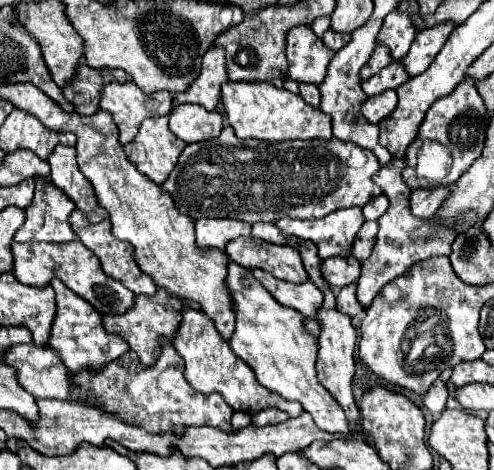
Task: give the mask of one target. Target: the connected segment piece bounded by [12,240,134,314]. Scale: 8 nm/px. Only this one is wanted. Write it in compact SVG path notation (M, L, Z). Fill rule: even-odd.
M78 240L58 246L54 246L54 242L12 242L12 252L12 274L22 284L42 288L52 278L60 278L72 292L90 302L100 314L124 314L134 304L134 294L114 278L110 280L110 276L102 272L98 258L94 258L94 254L90 254L90 250L86 250L86 246L82 246Z

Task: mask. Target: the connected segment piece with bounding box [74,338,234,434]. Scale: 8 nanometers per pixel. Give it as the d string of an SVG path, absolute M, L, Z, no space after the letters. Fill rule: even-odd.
M160 338L160 348L162 350L152 366L142 366L142 362L132 356L134 352L126 352L114 362L104 364L100 370L84 368L76 372L74 382L82 386L82 394L86 394L86 398L94 398L94 402L86 402L86 406L98 408L104 414L118 414L124 422L138 424L154 434L184 434L184 428L188 426L214 426L230 434L230 430L234 430L230 424L234 410L230 410L218 394L198 394L198 390L186 382L182 358L178 358L178 352L168 338Z

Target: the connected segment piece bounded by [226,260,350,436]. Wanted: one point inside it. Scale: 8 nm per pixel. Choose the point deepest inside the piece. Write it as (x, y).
(270, 337)

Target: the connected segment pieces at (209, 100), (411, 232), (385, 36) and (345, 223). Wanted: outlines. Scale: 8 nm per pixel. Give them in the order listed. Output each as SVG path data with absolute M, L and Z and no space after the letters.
M210 48L202 58L200 76L182 92L174 94L174 106L178 104L200 104L206 110L214 110L220 100L220 86L228 80L224 50Z
M392 158L386 166L382 166L376 174L374 174L374 182L382 188L382 192L388 196L390 206L388 210L382 214L382 218L378 218L378 234L376 234L376 244L374 250L370 254L370 258L366 258L366 262L362 262L362 274L358 278L358 302L368 308L374 300L374 296L380 292L380 288L384 284L388 284L390 280L394 280L396 276L402 276L412 264L432 258L432 256L450 256L450 248L452 242L456 238L456 234L448 228L444 228L442 224L434 222L434 220L420 220L414 218L410 212L410 188L404 184L402 180L402 168L404 168L404 160Z
M394 10L384 18L384 24L378 34L378 44L384 44L390 50L392 60L402 60L402 56L408 54L414 36L416 36L416 28L410 22L410 16L406 12Z
M344 208L328 214L320 220L294 220L280 218L276 226L284 234L294 234L298 238L310 240L318 246L318 256L322 260L330 256L348 256L354 236L364 224L362 208Z

